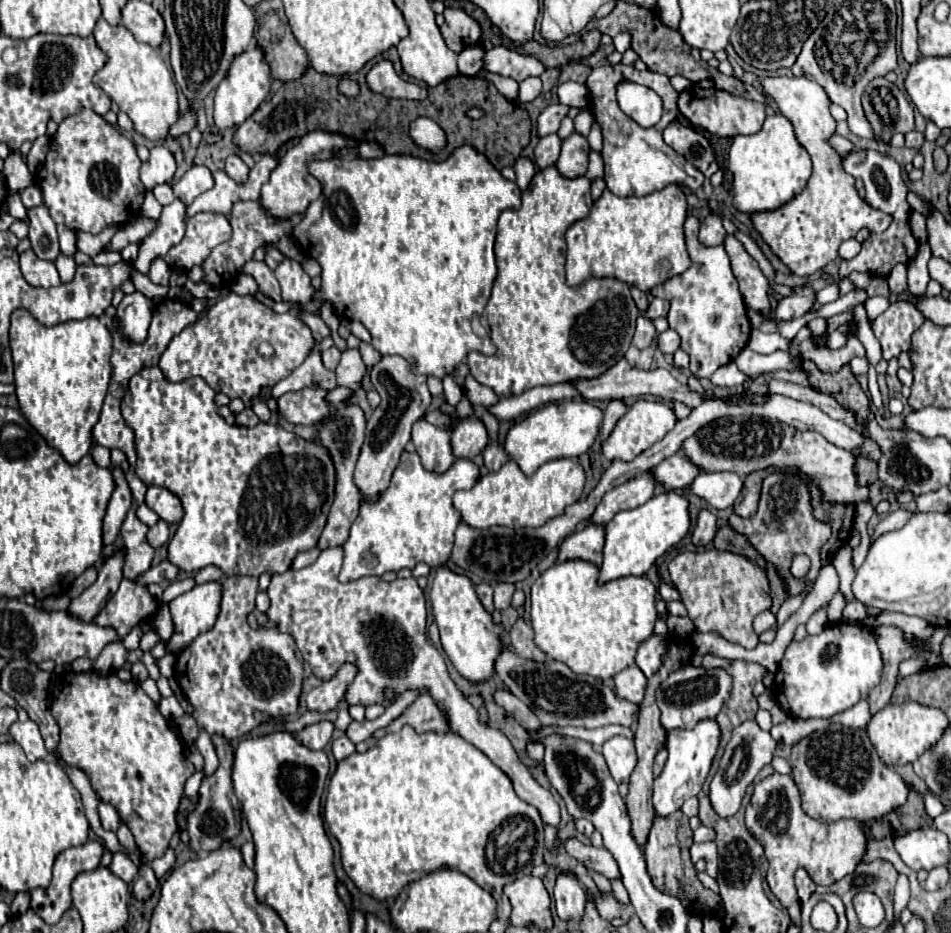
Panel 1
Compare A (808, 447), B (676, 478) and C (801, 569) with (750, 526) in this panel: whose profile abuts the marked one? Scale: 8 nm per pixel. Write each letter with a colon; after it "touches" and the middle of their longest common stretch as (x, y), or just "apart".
A: touches (783, 469)
B: apart
C: touches (791, 561)

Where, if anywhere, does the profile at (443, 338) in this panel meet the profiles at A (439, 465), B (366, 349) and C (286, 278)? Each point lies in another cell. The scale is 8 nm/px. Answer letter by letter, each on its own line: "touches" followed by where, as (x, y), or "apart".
A: apart
B: touches (376, 349)
C: touches (314, 298)

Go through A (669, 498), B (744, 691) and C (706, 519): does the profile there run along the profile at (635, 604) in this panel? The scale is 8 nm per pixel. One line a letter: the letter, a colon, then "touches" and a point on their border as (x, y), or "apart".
A: touches (617, 577)
B: apart
C: apart

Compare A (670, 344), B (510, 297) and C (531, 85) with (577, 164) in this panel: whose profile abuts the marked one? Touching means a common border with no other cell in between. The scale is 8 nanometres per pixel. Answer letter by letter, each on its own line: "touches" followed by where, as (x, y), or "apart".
A: apart
B: touches (565, 175)
C: apart

